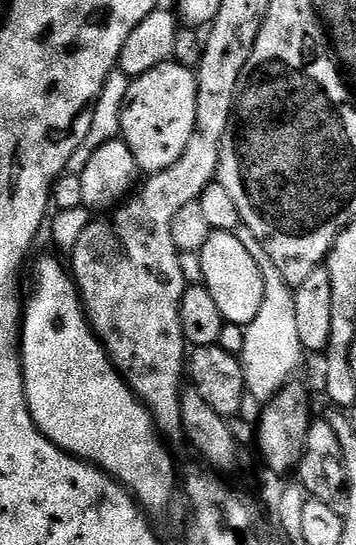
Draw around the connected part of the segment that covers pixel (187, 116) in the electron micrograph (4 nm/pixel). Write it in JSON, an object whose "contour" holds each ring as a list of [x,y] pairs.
{"contour":[[[167,62],[148,70],[143,76],[135,76],[128,86],[128,94],[122,107],[121,139],[125,140],[128,150],[132,150],[132,158],[136,158],[139,169],[143,173],[153,174],[168,170],[182,155],[188,146],[188,138],[192,138],[196,126],[196,94],[198,78],[195,69],[185,68],[173,62]]]}

